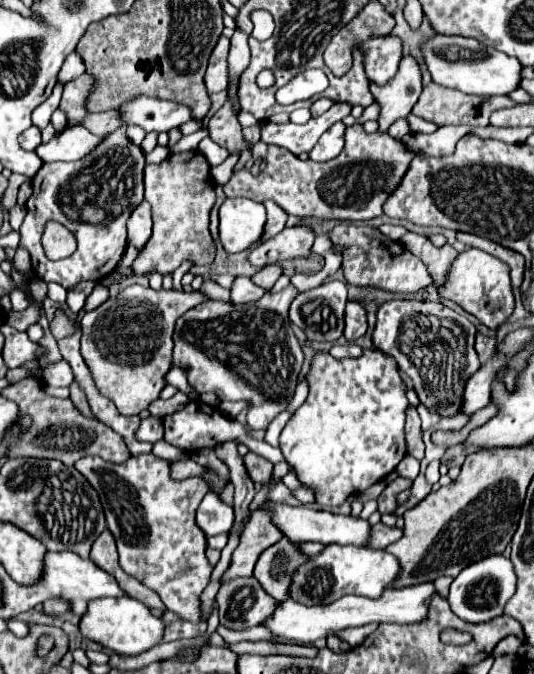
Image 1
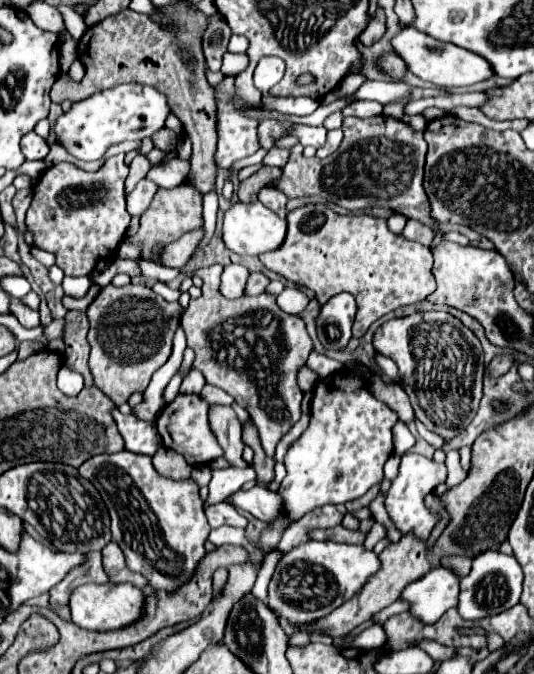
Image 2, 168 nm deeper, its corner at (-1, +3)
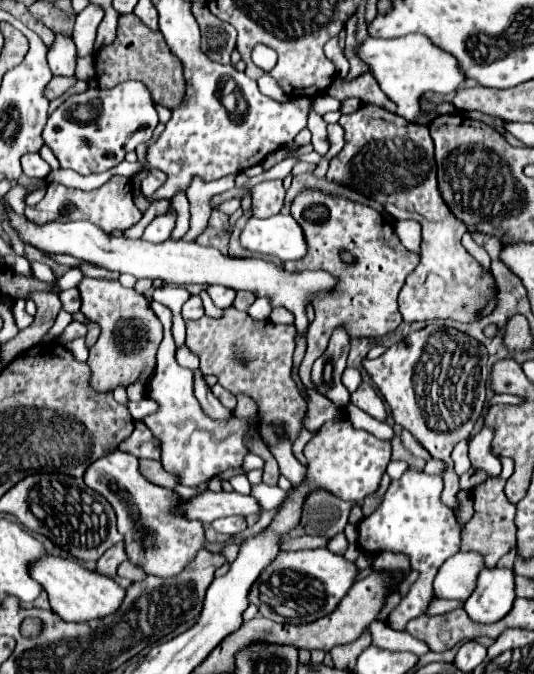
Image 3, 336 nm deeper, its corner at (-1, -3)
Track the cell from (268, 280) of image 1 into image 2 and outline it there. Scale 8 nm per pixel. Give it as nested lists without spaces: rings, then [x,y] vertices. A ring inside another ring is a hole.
[[[252,272],[250,278],[248,278],[248,284],[246,284],[246,294],[248,296],[256,296],[256,294],[262,294],[268,286],[268,276],[264,276],[262,272]]]

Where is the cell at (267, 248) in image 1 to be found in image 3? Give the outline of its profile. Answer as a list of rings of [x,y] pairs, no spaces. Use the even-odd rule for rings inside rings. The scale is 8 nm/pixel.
[[[304,188],[292,200],[290,214],[306,234],[308,254],[302,260],[284,262],[286,270],[328,270],[342,282],[342,294],[330,294],[330,298],[318,298],[318,302],[314,302],[316,320],[308,328],[308,350],[300,364],[302,384],[314,388],[310,382],[312,364],[324,354],[328,338],[338,326],[342,326],[350,338],[378,338],[398,328],[402,322],[398,294],[406,274],[418,266],[418,254],[402,246],[394,226],[388,220],[384,222],[380,212],[342,196]],[[340,250],[350,250],[356,256],[356,262],[346,266],[340,260]]]

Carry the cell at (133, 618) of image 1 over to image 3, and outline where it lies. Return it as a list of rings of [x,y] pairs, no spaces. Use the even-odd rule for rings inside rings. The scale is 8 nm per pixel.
[[[50,552],[40,556],[38,560],[32,560],[28,572],[48,592],[52,610],[66,622],[90,622],[94,618],[104,618],[106,614],[118,610],[126,594],[124,588],[118,586],[112,578],[84,568],[76,560],[54,556]]]

